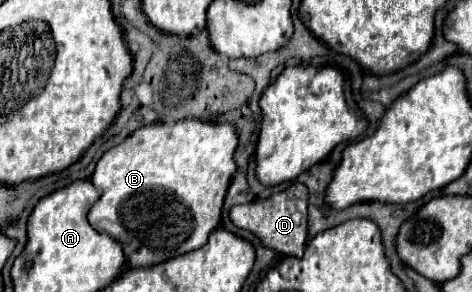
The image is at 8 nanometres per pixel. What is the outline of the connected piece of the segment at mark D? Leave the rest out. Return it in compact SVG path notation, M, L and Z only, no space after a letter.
M298 184L296 186L290 186L278 194L272 194L270 198L266 200L254 200L250 204L244 204L244 206L234 206L230 210L230 220L234 226L238 228L246 228L250 232L254 232L262 244L274 252L280 252L284 256L294 256L294 258L300 258L300 254L304 252L304 246L306 246L306 240L308 240L308 224L306 224L306 218L308 218L308 192L306 188L302 190L302 198L294 198L294 190L302 190Z

